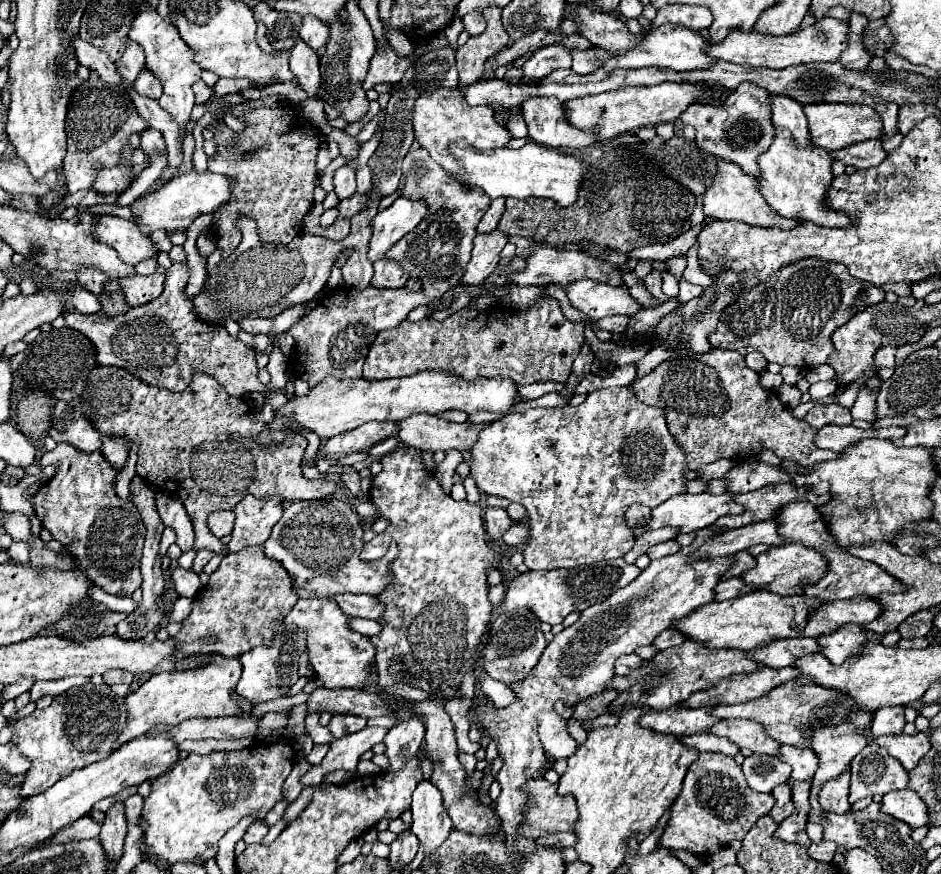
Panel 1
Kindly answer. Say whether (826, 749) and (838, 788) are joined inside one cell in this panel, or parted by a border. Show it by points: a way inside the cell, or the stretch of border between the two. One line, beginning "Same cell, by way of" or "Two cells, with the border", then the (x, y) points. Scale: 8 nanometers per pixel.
Two cells, with the border (823, 812), (821, 804), (817, 799), (818, 792), (821, 790), (823, 783), (826, 783), (829, 779), (837, 778), (845, 771), (850, 770)

